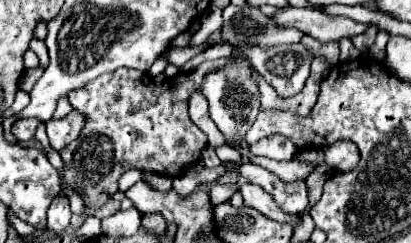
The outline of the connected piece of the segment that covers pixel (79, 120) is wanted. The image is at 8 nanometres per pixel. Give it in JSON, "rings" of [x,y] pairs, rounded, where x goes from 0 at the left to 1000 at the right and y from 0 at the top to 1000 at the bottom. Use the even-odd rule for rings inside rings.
{"rings":[[[178,453],[153,494],[119,494],[109,519],[114,519],[114,560],[119,560],[124,609],[139,626],[148,609],[158,609],[168,584],[178,584],[192,560],[202,510],[207,510],[207,477],[192,469],[187,453]]]}

